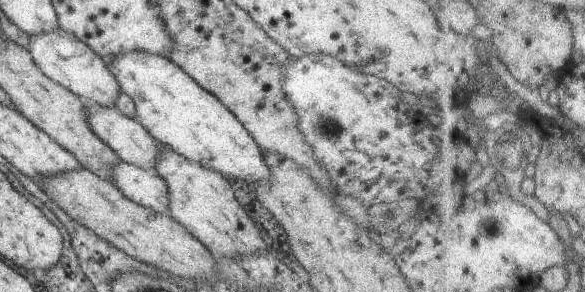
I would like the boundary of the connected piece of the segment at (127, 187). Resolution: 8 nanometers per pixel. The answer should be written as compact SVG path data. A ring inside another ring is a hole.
M119 159L110 169L110 180L130 201L153 212L171 216L165 181L153 171Z

